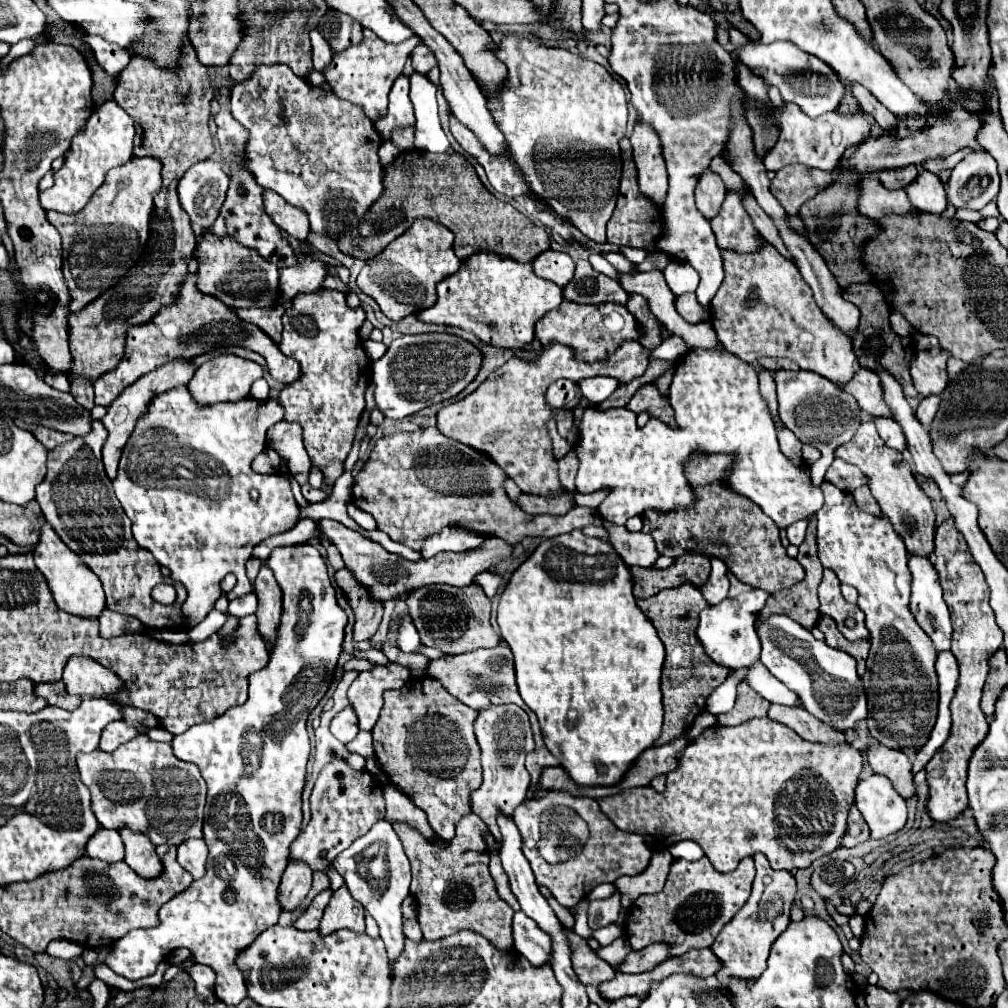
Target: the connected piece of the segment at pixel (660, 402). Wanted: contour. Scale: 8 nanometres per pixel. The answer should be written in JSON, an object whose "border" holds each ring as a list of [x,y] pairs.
{"border":[[[645,385],[641,387],[633,397],[631,401],[625,405],[629,411],[633,413],[649,413],[651,419],[659,419],[663,421],[665,425],[675,425],[675,417],[673,417],[673,409],[671,409],[671,403],[669,403],[669,397],[667,395],[661,395],[659,389],[655,385]]]}

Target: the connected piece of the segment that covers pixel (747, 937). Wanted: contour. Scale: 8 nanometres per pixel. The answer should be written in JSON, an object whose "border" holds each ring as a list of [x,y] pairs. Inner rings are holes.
{"border":[[[757,853],[755,857],[755,867],[757,875],[753,881],[753,891],[751,897],[745,901],[741,911],[721,929],[717,935],[717,941],[711,945],[711,951],[715,957],[721,961],[721,969],[715,973],[719,979],[719,985],[723,989],[729,989],[729,981],[733,977],[745,979],[745,981],[755,981],[761,977],[761,973],[767,969],[767,957],[769,957],[769,947],[785,931],[785,925],[789,925],[789,909],[795,901],[797,885],[795,879],[789,871],[775,871],[767,863],[767,857],[763,853]]]}

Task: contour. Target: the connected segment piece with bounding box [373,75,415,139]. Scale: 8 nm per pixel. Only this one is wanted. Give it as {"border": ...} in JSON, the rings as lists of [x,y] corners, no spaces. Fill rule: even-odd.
{"border":[[[401,75],[395,81],[389,93],[389,107],[385,115],[381,115],[373,125],[383,139],[391,139],[395,129],[405,129],[405,127],[415,125],[413,105],[409,99],[409,77]]]}

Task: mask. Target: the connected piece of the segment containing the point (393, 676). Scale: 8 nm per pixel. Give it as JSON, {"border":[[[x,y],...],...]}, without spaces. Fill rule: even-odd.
{"border":[[[397,663],[375,665],[369,671],[361,671],[349,687],[349,701],[359,717],[359,729],[371,731],[383,707],[383,693],[387,689],[399,689],[411,677],[413,671]]]}

